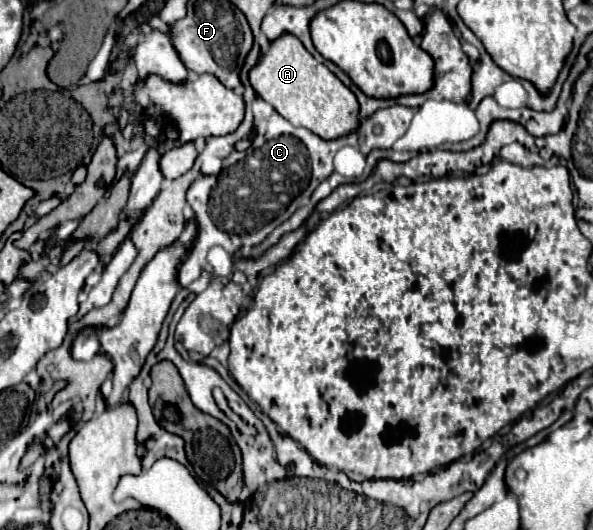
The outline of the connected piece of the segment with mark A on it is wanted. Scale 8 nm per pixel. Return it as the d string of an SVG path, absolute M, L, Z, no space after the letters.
M284 34L270 44L268 54L264 54L250 70L250 84L256 94L272 104L280 116L290 120L290 124L302 126L322 140L348 136L360 126L360 106L356 96L292 34Z

